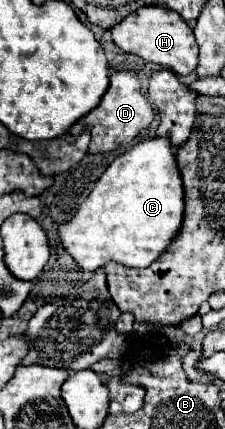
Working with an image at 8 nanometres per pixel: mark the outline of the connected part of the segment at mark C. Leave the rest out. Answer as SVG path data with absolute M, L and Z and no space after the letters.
M149 138L135 144L131 150L115 158L107 170L95 182L95 188L85 198L85 202L77 208L71 220L59 224L57 238L59 244L73 256L79 268L87 272L95 272L107 262L119 262L131 268L147 268L159 254L171 244L175 234L181 228L183 218L183 184L175 162L175 150L169 144L169 138Z

